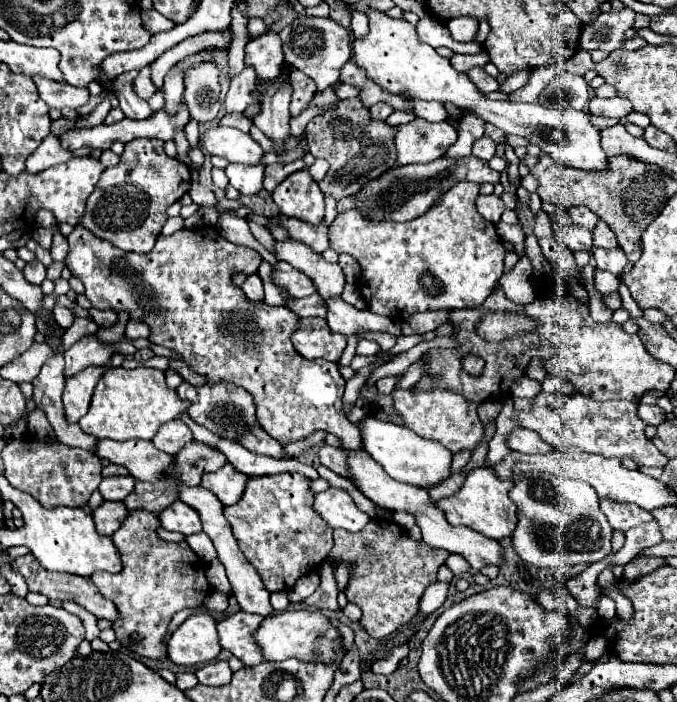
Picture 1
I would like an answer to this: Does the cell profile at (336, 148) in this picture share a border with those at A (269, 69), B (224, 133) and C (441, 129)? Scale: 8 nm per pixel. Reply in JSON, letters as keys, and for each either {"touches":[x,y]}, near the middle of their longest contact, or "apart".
{"A":"apart","B":"apart","C":{"touches":[394,146]}}

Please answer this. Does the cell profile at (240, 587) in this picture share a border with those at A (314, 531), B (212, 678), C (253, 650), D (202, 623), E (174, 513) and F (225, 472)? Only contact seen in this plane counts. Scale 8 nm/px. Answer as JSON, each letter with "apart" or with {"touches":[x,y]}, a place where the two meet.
{"A":{"touches":[243,552]},"B":"apart","C":{"touches":[253,613]},"D":"apart","E":{"touches":[195,511]},"F":{"touches":[213,495]}}

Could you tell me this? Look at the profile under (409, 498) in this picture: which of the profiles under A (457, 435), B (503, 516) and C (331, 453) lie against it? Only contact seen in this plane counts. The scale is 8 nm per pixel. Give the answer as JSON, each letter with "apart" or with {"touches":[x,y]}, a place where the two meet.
{"A":"apart","B":{"touches":[464,525]},"C":{"touches":[348,466]}}

